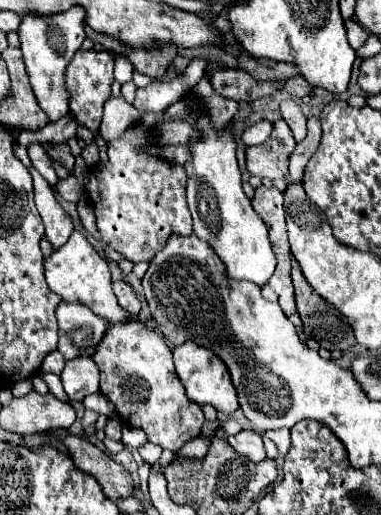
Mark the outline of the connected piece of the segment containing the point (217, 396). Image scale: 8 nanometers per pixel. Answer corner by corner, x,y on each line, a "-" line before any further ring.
184,342
182,346
174,348
174,366
176,366
176,374
186,390
186,396
192,402
196,402
198,406
210,404
218,412
224,412
224,414
232,414
238,410
238,398
236,398
236,390
232,386
230,374
224,368
224,362
220,358
216,358
210,350
200,348
194,342

